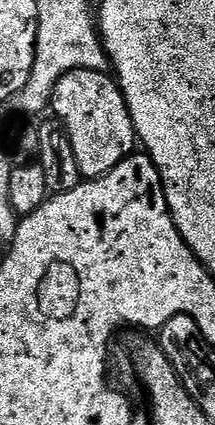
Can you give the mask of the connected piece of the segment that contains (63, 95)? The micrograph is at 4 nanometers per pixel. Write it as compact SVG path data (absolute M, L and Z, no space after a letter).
M84 68L69 70L55 84L49 108L54 119L63 123L64 130L69 134L69 142L73 142L73 158L77 158L80 177L95 180L102 172L113 170L113 166L117 166L126 156L136 151L135 127L131 121L123 91L107 72L94 72Z

